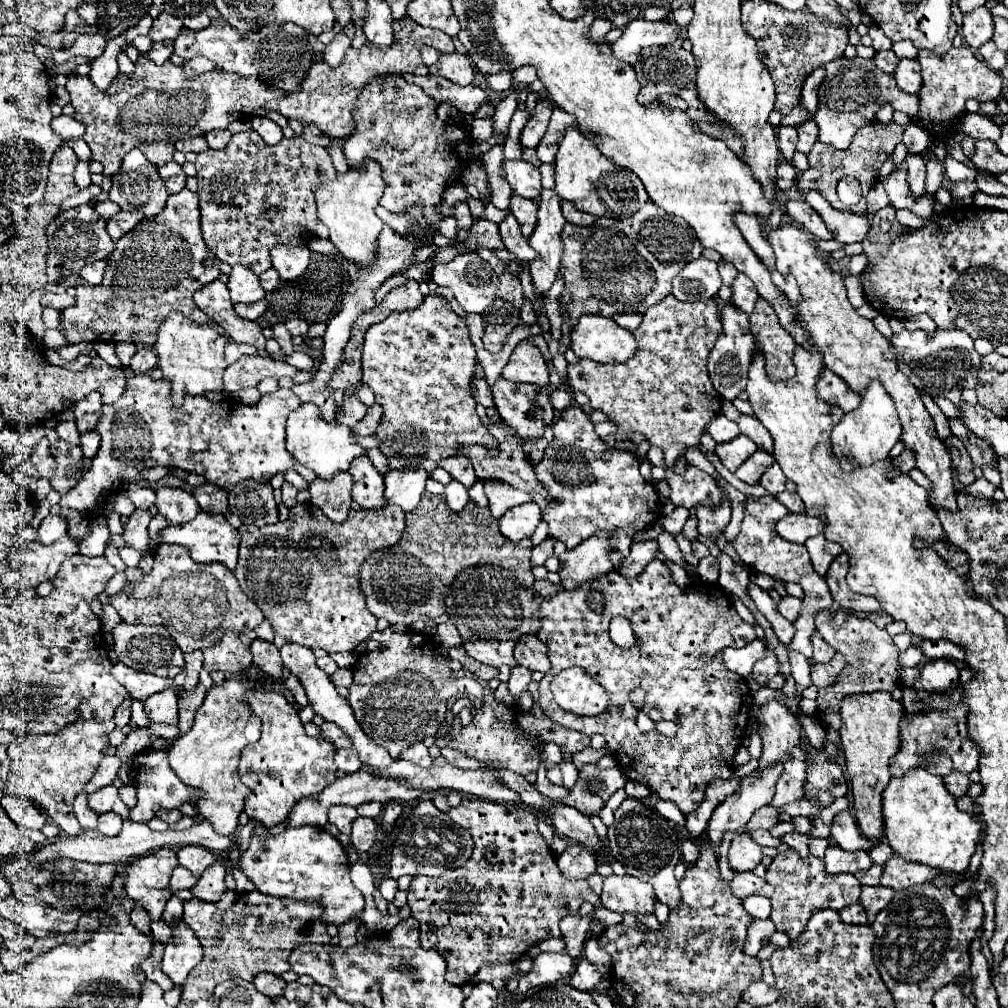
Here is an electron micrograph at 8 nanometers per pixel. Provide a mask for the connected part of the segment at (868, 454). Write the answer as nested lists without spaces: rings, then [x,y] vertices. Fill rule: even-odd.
[[[875,380],[869,384],[861,406],[841,418],[841,422],[833,428],[831,442],[833,442],[833,454],[839,458],[841,468],[853,470],[859,466],[871,466],[879,460],[889,458],[889,450],[899,442],[901,424],[897,418],[897,410],[893,408],[891,396],[881,390],[881,384]]]

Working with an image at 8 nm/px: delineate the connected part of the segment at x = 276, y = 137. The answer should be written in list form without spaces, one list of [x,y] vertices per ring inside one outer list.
[[[253,118],[253,130],[267,142],[267,144],[277,144],[281,142],[283,134],[281,134],[281,126],[277,126],[273,120],[269,118]]]

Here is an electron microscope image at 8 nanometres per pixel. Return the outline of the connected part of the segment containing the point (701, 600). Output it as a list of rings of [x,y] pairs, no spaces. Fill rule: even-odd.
[[[655,558],[635,578],[617,576],[611,570],[597,580],[583,582],[575,590],[561,590],[555,596],[545,598],[541,602],[539,612],[541,612],[541,628],[537,632],[537,638],[547,644],[549,660],[551,660],[551,672],[547,676],[555,676],[561,670],[571,668],[571,666],[581,666],[609,694],[607,712],[597,714],[597,716],[577,716],[573,712],[565,712],[563,708],[559,708],[559,704],[553,700],[553,694],[549,690],[551,680],[541,680],[539,682],[539,704],[545,716],[549,716],[553,722],[565,728],[583,732],[587,736],[593,736],[593,734],[605,736],[607,746],[611,754],[615,756],[617,764],[621,766],[621,772],[625,774],[625,778],[649,788],[649,792],[655,794],[659,800],[669,800],[677,804],[677,808],[683,814],[695,812],[701,806],[705,798],[705,788],[713,780],[733,778],[733,756],[745,736],[745,730],[749,724],[749,708],[753,706],[753,696],[751,696],[747,682],[741,676],[727,670],[721,658],[721,650],[729,646],[741,648],[757,636],[755,636],[753,626],[747,624],[737,614],[731,596],[717,582],[693,580],[689,588],[683,590],[673,582],[665,564]],[[591,588],[601,590],[605,598],[603,614],[595,614],[587,604],[587,596]],[[613,616],[625,616],[633,624],[633,634],[637,638],[633,648],[623,650],[611,642],[609,622]],[[635,688],[643,688],[647,692],[643,712],[653,722],[671,720],[679,726],[673,738],[667,738],[657,730],[651,730],[649,734],[639,732],[635,724],[639,708],[629,700],[629,692],[633,692]]]

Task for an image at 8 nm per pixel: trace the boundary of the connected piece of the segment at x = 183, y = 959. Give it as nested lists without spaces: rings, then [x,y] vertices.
[[[183,922],[173,924],[173,938],[165,944],[161,970],[173,980],[175,986],[183,986],[189,972],[201,962],[203,950],[189,926]]]

